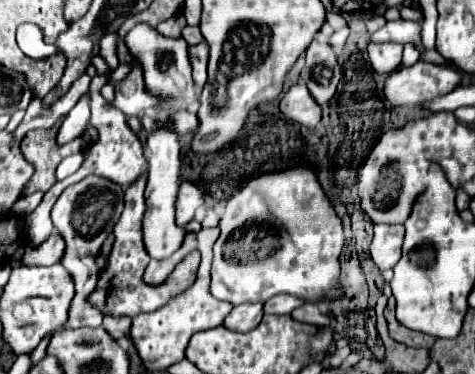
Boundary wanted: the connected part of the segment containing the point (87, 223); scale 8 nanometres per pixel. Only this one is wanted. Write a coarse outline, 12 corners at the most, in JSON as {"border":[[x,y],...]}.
{"border":[[90,175],[52,207],[76,295],[64,329],[102,325],[94,257],[124,189]]}

